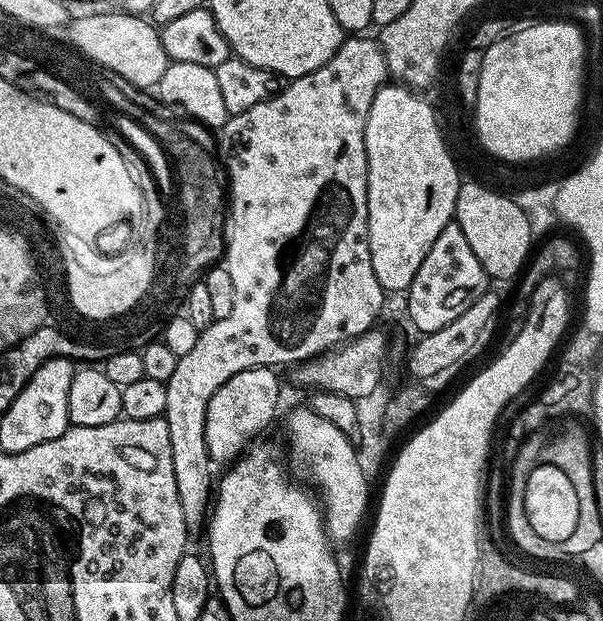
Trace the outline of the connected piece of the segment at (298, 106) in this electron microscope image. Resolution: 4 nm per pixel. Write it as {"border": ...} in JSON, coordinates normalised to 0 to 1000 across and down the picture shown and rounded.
{"border":[[[585,55],[567,63],[562,81],[529,113],[516,119],[502,119],[481,127],[443,164],[430,164],[430,171],[416,171],[403,184],[380,188],[380,195],[363,208],[367,219],[367,245],[363,258],[376,279],[376,346],[373,351],[373,411],[370,430],[383,441],[383,456],[390,461],[390,493],[376,512],[355,515],[342,528],[328,533],[323,557],[312,570],[295,573],[290,596],[284,609],[274,615],[277,628],[277,654],[272,673],[277,692],[284,692],[284,744],[290,755],[290,789],[297,789],[297,815],[303,815],[303,834],[315,853],[342,842],[350,823],[350,807],[357,797],[357,749],[347,739],[343,725],[343,647],[350,647],[357,628],[376,615],[376,609],[390,609],[396,596],[411,593],[443,593],[459,586],[489,589],[502,580],[512,580],[549,560],[579,552],[590,541],[600,541],[627,520],[625,507],[632,502],[642,483],[642,472],[629,461],[629,448],[622,448],[622,433],[615,430],[615,403],[612,401],[612,359],[609,357],[609,248],[605,246],[605,198],[615,177],[615,164],[622,164],[622,151],[638,140],[645,108],[630,69],[619,64],[612,55]]]}

